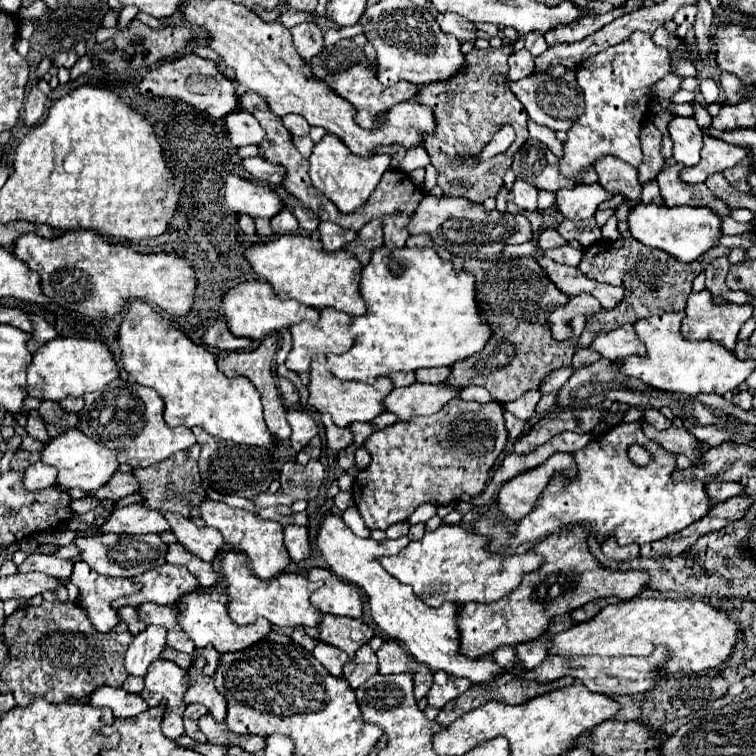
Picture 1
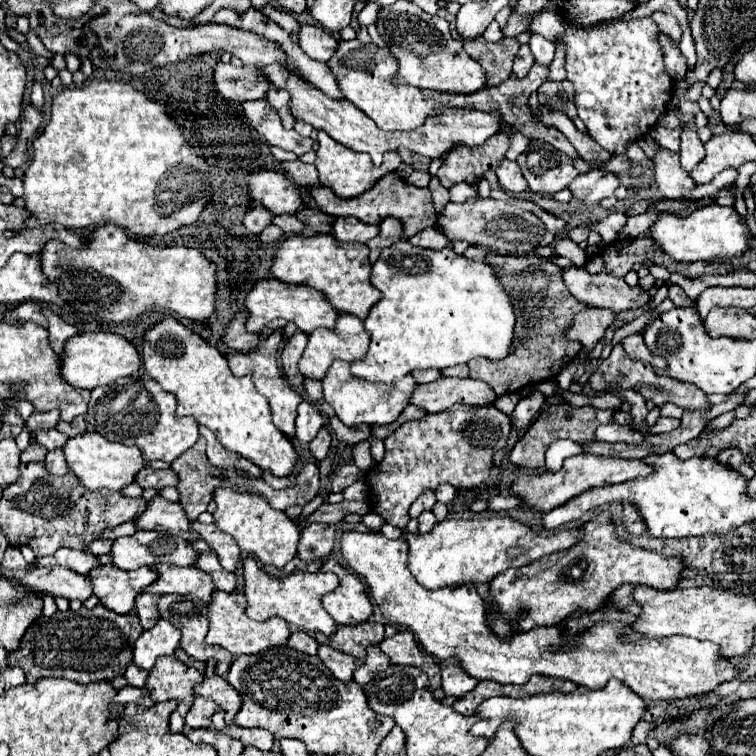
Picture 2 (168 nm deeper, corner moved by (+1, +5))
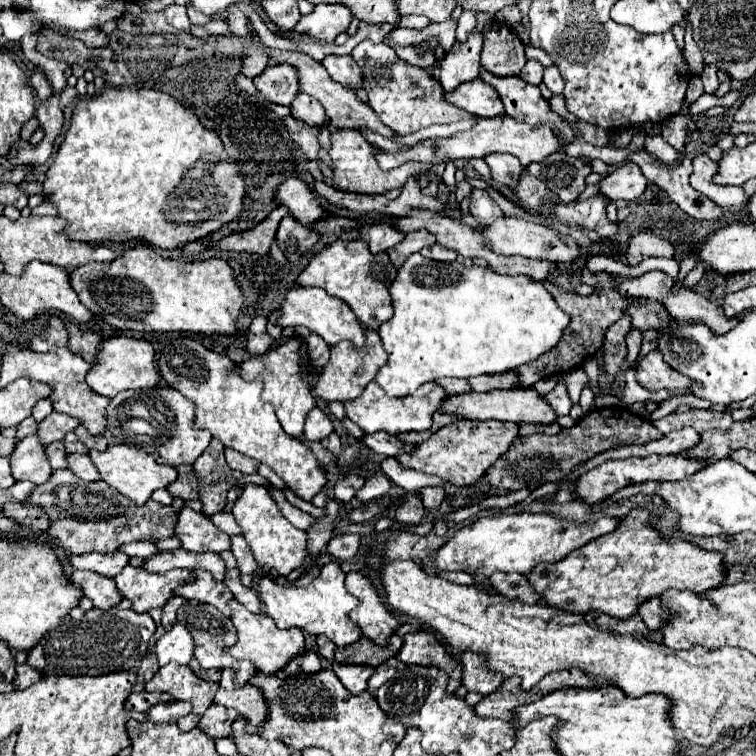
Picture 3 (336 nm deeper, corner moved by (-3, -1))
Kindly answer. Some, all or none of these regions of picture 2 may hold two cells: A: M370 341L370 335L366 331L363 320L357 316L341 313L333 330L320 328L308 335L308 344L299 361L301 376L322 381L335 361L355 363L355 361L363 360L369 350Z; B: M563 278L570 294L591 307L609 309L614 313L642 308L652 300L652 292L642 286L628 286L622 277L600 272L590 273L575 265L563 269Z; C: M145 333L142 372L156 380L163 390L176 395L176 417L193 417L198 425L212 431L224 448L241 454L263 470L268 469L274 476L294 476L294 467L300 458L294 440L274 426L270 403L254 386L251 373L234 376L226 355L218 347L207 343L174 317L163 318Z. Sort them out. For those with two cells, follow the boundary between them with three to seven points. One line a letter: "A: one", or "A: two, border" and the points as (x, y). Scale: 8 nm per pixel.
A: one
B: one
C: one

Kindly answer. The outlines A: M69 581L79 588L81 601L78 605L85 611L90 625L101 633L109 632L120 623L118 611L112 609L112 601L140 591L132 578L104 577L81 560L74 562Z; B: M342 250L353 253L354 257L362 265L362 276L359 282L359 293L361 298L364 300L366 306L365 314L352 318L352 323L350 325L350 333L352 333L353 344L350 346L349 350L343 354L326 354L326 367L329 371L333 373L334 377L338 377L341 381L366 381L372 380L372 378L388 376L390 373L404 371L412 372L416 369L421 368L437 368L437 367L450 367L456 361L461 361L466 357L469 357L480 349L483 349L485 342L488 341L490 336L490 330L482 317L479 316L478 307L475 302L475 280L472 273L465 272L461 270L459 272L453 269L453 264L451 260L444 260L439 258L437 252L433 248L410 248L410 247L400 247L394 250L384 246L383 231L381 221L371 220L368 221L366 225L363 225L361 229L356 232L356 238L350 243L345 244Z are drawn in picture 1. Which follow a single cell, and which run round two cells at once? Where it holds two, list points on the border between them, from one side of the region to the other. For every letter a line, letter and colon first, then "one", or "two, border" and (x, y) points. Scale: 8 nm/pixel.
A: one
B: two, border (383, 246), (376, 246), (370, 252), (368, 261), (362, 266)

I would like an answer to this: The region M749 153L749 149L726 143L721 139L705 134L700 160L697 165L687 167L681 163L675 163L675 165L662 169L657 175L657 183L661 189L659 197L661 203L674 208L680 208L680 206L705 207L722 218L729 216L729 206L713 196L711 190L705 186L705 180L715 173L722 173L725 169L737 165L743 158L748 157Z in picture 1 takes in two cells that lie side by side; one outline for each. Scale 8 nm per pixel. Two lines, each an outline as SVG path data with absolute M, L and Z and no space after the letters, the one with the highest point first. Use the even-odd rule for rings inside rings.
M705 134L700 160L697 165L684 166L680 171L680 178L685 183L704 183L709 176L722 173L725 169L737 165L743 158L748 157L749 153L749 149Z
M675 163L662 169L657 175L657 183L661 189L660 201L668 207L680 206L705 207L711 212L723 217L729 216L730 208L723 201L713 196L711 190L704 183L685 183L680 178L680 171L684 169L681 163Z

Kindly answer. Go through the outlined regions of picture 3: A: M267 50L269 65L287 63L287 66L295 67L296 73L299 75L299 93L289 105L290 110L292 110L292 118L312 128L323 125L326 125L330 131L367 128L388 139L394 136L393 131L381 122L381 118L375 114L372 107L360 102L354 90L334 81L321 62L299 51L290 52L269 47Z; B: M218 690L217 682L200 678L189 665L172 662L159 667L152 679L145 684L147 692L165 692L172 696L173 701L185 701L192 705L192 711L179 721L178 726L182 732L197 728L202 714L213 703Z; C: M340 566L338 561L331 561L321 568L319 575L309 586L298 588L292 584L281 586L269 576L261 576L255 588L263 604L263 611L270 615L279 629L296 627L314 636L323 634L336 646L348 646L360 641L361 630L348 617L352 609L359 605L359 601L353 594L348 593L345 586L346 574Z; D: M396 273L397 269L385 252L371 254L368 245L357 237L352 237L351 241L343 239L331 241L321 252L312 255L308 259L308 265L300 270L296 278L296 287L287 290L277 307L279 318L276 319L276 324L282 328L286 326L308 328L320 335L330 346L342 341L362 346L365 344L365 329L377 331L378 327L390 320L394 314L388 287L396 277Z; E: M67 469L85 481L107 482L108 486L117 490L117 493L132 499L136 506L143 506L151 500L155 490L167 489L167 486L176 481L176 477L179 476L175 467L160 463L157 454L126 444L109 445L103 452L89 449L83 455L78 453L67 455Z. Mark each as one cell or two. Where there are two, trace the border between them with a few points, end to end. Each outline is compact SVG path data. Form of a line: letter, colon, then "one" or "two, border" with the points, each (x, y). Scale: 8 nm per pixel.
A: two, border (299, 93), (311, 95), (323, 107), (325, 124)
B: one
C: one
D: two, border (296, 285), (317, 286), (323, 288), (331, 295), (339, 297), (365, 328)
E: two, border (87, 453), (94, 467), (101, 480)

